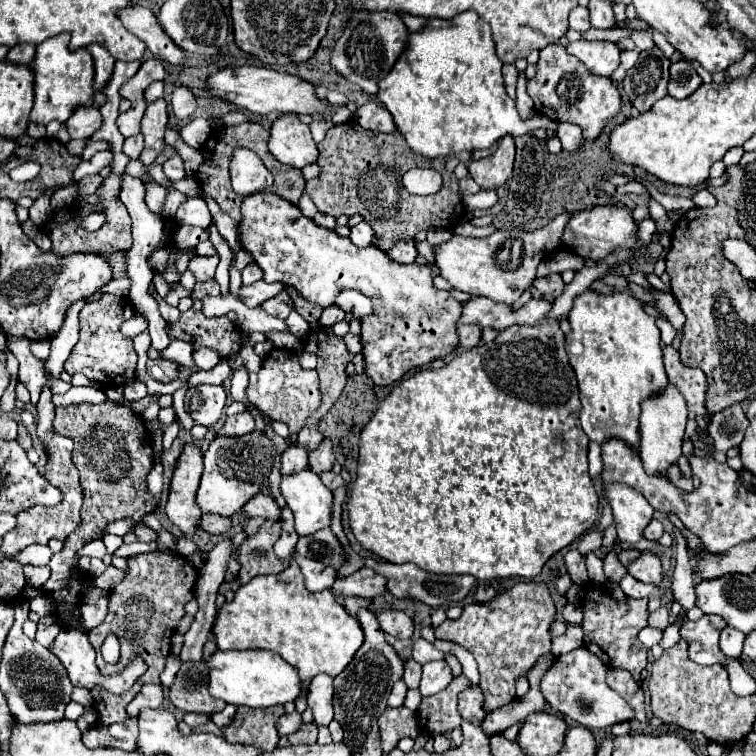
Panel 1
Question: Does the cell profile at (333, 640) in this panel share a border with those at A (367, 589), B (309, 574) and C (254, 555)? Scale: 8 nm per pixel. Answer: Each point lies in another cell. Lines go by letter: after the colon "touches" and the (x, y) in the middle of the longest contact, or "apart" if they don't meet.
A: touches (335, 595)
B: touches (304, 578)
C: touches (276, 555)

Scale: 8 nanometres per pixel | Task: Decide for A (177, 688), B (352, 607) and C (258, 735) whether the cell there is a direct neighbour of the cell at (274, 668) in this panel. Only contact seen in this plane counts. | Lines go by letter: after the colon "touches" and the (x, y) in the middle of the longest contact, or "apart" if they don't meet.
A: touches (208, 680)
B: apart
C: touches (260, 707)

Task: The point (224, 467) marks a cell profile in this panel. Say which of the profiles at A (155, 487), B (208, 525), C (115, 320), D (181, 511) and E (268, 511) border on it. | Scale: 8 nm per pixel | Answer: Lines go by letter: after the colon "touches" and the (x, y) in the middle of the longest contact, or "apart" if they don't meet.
A: apart
B: touches (215, 515)
C: apart
D: touches (199, 485)
E: touches (248, 500)

